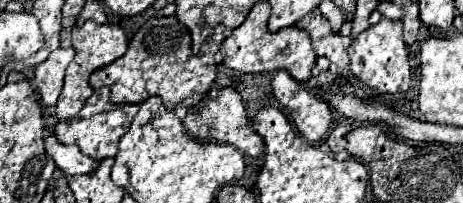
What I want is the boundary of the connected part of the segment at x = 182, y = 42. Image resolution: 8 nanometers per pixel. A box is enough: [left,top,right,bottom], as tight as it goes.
[90,17,226,113]

